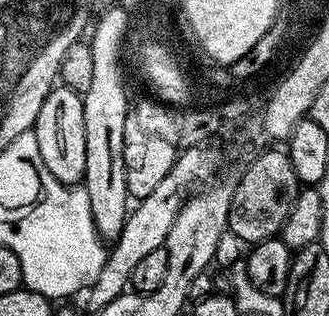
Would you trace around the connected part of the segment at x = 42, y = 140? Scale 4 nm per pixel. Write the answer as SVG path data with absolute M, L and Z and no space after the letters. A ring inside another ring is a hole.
M52 87L45 97L45 105L41 105L41 113L37 113L33 130L45 169L49 169L57 181L68 185L82 184L85 173L85 109L82 94L72 87Z

